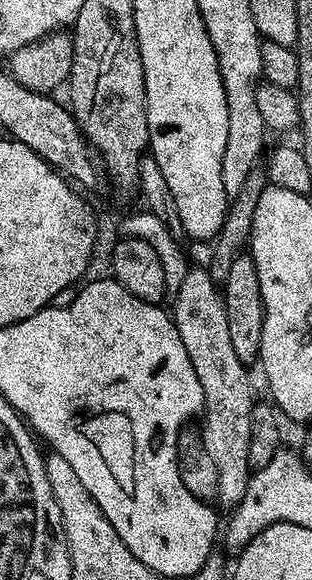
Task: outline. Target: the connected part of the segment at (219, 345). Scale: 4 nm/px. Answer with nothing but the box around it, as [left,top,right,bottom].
[170,268,254,507]

